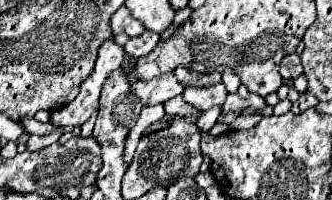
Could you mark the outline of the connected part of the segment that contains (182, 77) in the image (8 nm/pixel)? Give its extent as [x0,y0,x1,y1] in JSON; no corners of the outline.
[173,68,221,86]

